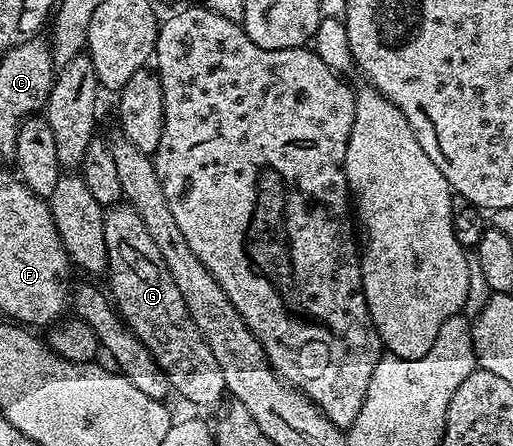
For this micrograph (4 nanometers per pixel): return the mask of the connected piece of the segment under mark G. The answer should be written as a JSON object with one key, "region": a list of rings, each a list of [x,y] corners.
{"region":[[[116,205],[105,212],[103,232],[107,249],[106,276],[108,275],[110,287],[108,293],[120,313],[120,318],[139,337],[142,345],[150,349],[154,361],[158,361],[158,365],[166,373],[177,396],[180,394],[182,398],[189,399],[196,407],[219,408],[226,399],[226,377],[222,377],[222,368],[218,366],[214,353],[210,353],[210,345],[206,345],[202,333],[198,333],[198,325],[194,325],[194,317],[190,317],[190,309],[186,309],[186,301],[182,301],[182,293],[170,277],[153,237],[146,230],[146,225],[131,207]]]}

